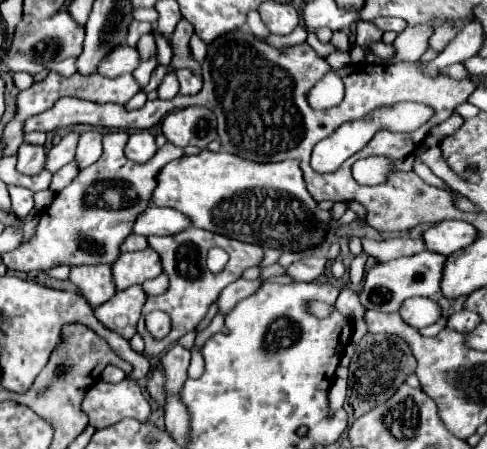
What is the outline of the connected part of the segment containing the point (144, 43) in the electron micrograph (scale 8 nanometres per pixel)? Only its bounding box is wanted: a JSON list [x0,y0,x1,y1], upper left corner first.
[136,34,156,60]

